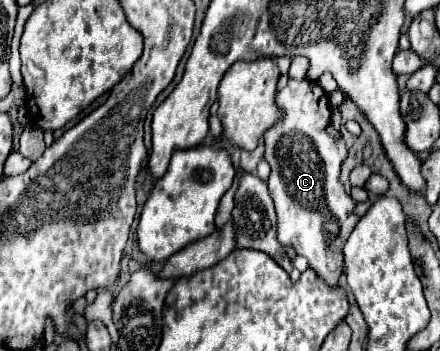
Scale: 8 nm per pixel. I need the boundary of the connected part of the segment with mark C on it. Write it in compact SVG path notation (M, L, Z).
M288 80L288 84L278 92L276 102L286 102L286 118L280 120L264 134L264 160L270 164L272 172L268 178L268 192L274 200L276 210L276 236L282 246L292 246L300 256L308 260L308 266L330 286L338 286L338 278L344 268L342 248L348 240L352 228L356 226L358 218L352 216L352 208L356 206L354 200L344 192L338 174L340 164L346 158L348 150L342 142L334 142L326 128L330 126L330 104L328 94L312 80Z

